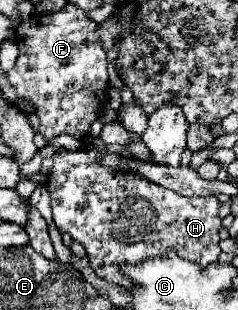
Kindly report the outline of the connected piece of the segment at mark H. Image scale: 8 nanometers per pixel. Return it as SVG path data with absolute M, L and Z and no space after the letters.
M85 148L75 152L57 150L53 154L53 170L45 184L51 196L55 226L61 234L69 234L85 248L91 268L99 278L131 290L135 284L123 272L123 264L141 264L167 248L201 268L217 262L221 254L217 197L171 198L173 192L163 186L99 166L103 154L95 150L87 152Z

